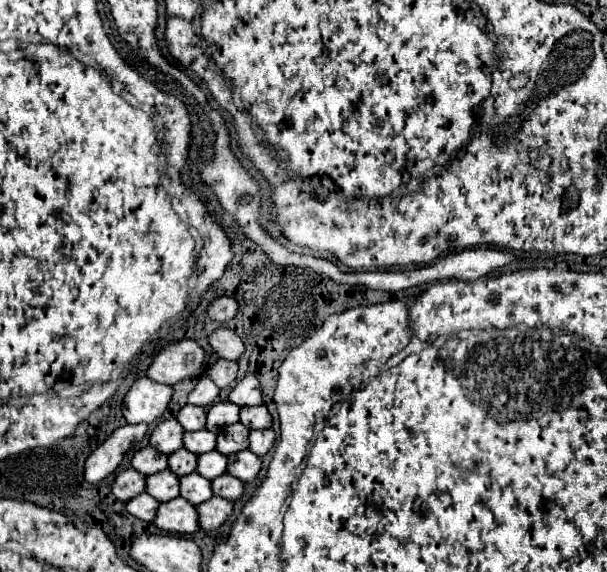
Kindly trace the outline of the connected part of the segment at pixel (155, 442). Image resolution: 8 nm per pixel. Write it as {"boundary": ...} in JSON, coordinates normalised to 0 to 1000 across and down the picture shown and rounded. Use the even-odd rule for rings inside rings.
{"boundary":[[[277,733],[277,736],[267,736],[254,747],[254,753],[247,760],[247,778],[254,785],[280,795],[290,785],[303,781],[300,760],[303,760],[303,747],[290,733]]]}

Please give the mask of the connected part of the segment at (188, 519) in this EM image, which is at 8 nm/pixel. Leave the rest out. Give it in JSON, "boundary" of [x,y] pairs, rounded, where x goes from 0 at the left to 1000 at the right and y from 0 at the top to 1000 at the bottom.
{"boundary":[[[290,869],[283,876],[273,876],[260,886],[260,900],[254,907],[254,918],[260,925],[280,928],[280,932],[323,932],[326,921],[326,900],[323,886],[310,879],[303,869]]]}

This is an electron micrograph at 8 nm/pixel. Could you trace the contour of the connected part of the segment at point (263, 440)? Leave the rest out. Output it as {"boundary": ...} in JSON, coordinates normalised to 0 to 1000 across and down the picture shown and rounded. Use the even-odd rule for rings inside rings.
{"boundary":[[[448,750],[415,753],[412,757],[412,788],[418,788],[425,799],[432,799],[432,795],[438,795],[445,788],[451,771],[455,771],[455,760],[451,760]]]}

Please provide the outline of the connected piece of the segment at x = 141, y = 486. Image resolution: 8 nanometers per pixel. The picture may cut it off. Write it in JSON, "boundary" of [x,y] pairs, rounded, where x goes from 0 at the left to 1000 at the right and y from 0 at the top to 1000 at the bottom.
{"boundary":[[[208,820],[194,827],[185,844],[185,862],[204,879],[237,858],[241,858],[241,834],[234,827],[224,827],[221,820]]]}

